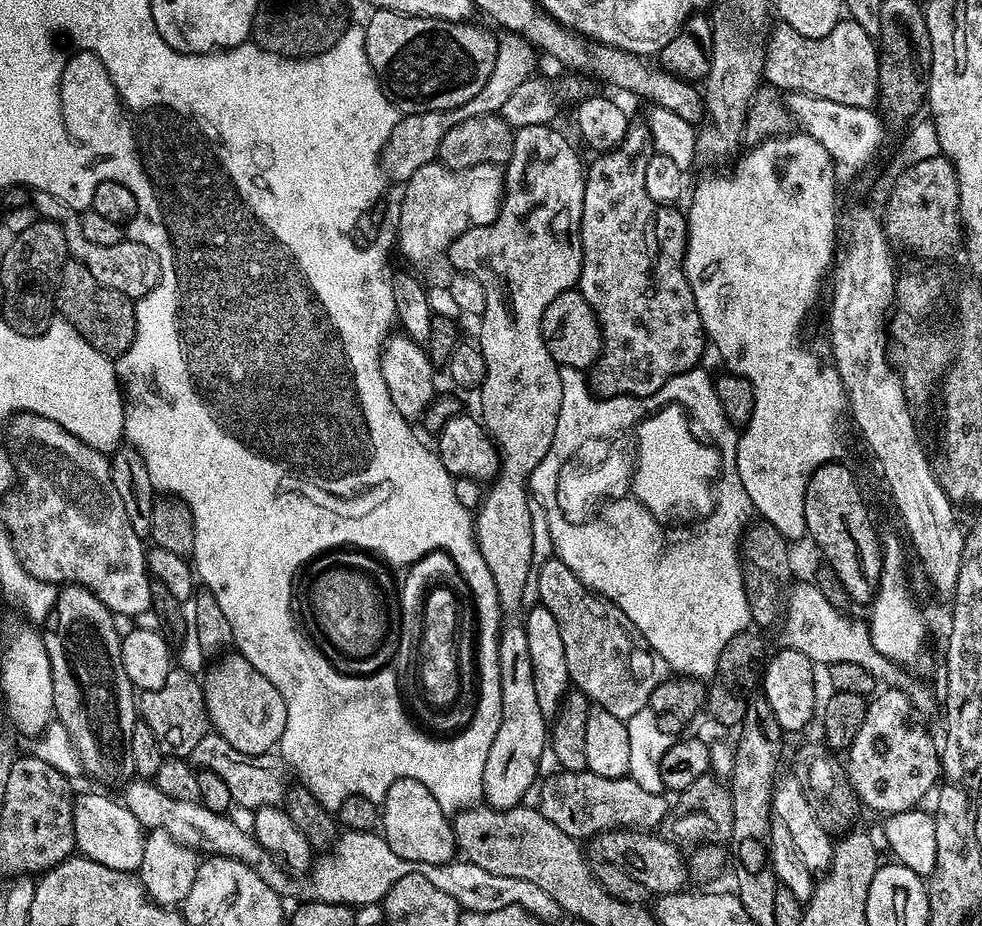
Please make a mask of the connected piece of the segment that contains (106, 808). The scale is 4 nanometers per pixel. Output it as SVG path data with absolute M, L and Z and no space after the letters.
M84 792L81 796L79 793L72 806L72 821L74 822L74 838L79 855L89 856L91 860L96 860L99 864L108 864L110 870L139 873L146 832L138 822L138 818L123 802L119 799L111 800L110 797L103 796L100 792Z

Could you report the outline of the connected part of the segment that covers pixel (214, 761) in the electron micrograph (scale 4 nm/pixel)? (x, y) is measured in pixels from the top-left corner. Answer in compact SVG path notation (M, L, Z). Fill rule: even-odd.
M215 730L209 731L208 735L203 736L194 746L190 760L197 769L218 774L218 778L222 778L222 782L226 782L226 787L230 789L232 795L233 805L239 806L241 804L244 808L255 810L269 806L280 806L285 803L285 769L283 767L280 767L281 769L271 768L268 764L260 764L264 762L261 762L257 757L247 756L234 750L234 746L230 746L230 742L226 742L226 738L222 738L220 733Z

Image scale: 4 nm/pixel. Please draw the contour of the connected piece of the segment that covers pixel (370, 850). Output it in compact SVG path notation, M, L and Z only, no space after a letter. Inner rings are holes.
M345 829L337 837L337 850L341 864L348 870L342 870L334 876L330 896L333 904L361 907L381 903L398 879L404 878L406 874L423 872L425 869L425 862L414 862L412 859L404 859L395 854L385 842L383 835L375 831L360 832Z

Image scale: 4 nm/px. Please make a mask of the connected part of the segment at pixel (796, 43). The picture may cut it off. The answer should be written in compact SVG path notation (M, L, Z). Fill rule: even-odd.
M851 18L841 19L825 37L804 37L793 26L777 23L767 38L763 79L769 85L789 92L805 92L845 106L871 109L877 103L879 90L879 51L873 50L874 38ZM848 52L856 57L848 64Z

